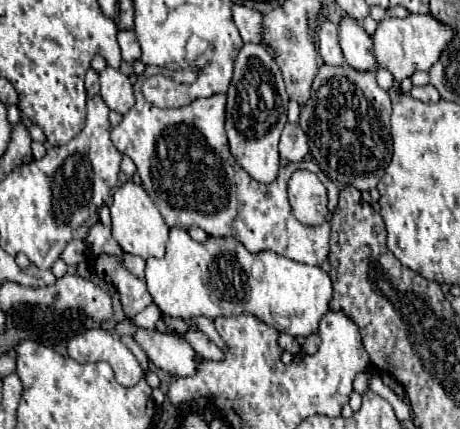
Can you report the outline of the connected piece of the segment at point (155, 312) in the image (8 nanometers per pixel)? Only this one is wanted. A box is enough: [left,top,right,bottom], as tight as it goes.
[133,304,161,330]

